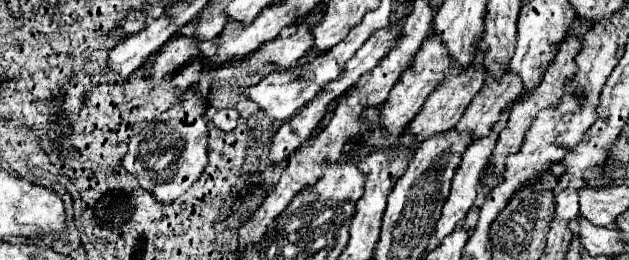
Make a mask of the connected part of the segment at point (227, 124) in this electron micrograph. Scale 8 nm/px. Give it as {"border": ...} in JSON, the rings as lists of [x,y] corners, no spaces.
{"border":[[[220,109],[220,111],[216,111],[216,115],[214,115],[214,125],[218,127],[218,129],[224,129],[224,131],[232,131],[234,127],[236,127],[236,123],[238,123],[238,119],[240,119],[240,115],[238,115],[238,111],[236,109]]]}

